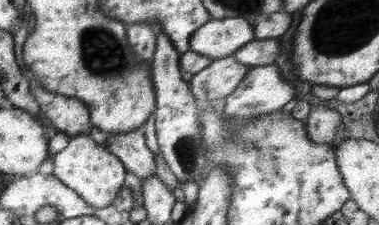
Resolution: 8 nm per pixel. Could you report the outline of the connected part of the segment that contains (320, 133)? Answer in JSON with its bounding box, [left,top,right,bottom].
[306,107,341,145]

